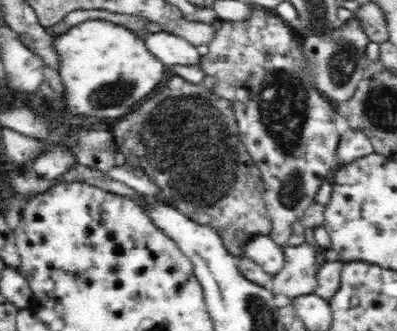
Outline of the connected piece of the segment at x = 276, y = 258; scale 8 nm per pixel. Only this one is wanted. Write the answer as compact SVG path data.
M269 234L252 235L241 244L241 252L271 275L284 266L283 247L276 244Z

